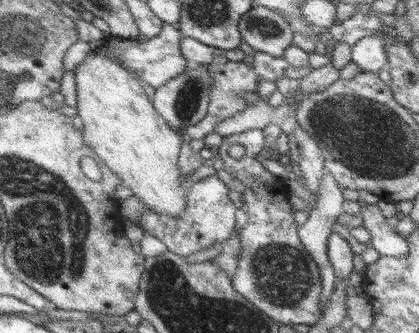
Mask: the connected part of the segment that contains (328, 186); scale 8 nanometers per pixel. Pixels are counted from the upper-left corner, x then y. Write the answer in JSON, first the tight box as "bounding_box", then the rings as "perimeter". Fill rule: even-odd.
{"bounding_box":[297,171,345,313],"perimeter":[[[326,171],[320,177],[320,184],[316,191],[316,205],[311,211],[309,211],[310,214],[307,221],[305,221],[303,225],[299,225],[299,228],[297,229],[297,234],[299,234],[301,243],[313,258],[313,261],[318,265],[320,271],[322,285],[320,300],[322,301],[322,313],[324,312],[324,305],[330,300],[337,281],[339,281],[328,258],[328,239],[332,234],[331,228],[333,228],[333,224],[337,222],[338,217],[343,213],[342,205],[345,198],[343,198],[341,189],[342,187],[337,183],[337,180]]]}

